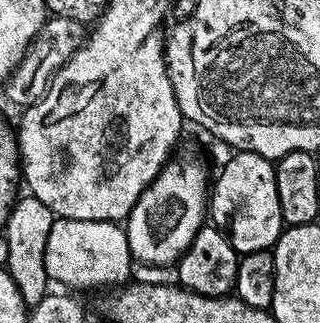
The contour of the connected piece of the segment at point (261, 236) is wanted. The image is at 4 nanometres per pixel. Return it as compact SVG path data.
M250 152L232 153L233 157L226 162L218 174L217 180L212 181L211 195L207 200L207 212L212 223L220 228L231 242L231 246L239 254L247 252L268 252L277 243L283 231L283 221L279 210L279 198L275 186L275 174L277 173L274 161L263 158L259 154Z

